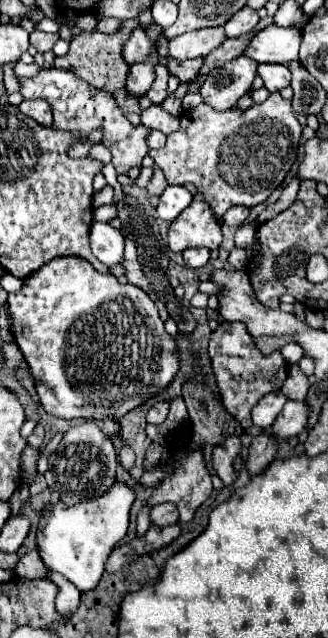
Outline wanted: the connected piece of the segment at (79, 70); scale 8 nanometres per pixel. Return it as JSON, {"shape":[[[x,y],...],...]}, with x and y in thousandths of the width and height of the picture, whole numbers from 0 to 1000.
{"shape":[[[387,30],[375,33],[369,39],[369,49],[351,52],[351,55],[320,55],[320,52],[241,52],[223,64],[216,64],[216,77],[204,86],[192,89],[174,89],[168,92],[168,105],[192,105],[192,108],[210,108],[223,111],[235,121],[259,124],[265,130],[277,130],[284,136],[296,139],[326,139],[332,146],[351,149],[363,168],[375,171],[375,180],[405,193],[405,196],[424,196],[424,183],[430,183],[430,168],[424,168],[424,152],[405,152],[387,146],[381,139],[381,124],[387,124],[387,114],[393,114],[393,102],[375,96],[369,89],[369,77],[375,77],[375,67],[387,64],[393,52],[424,39],[424,30]]]}

